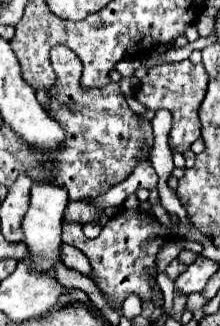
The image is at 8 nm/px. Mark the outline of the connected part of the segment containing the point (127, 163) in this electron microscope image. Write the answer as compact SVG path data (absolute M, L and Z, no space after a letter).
M61 44L54 46L50 51L50 62L58 84L50 90L50 96L54 98L50 118L60 122L66 130L66 142L58 152L60 156L52 178L66 186L70 200L96 198L126 180L140 162L148 162L154 144L152 124L128 108L116 82L110 82L102 90L82 88L78 84L80 58L72 54L70 48Z

